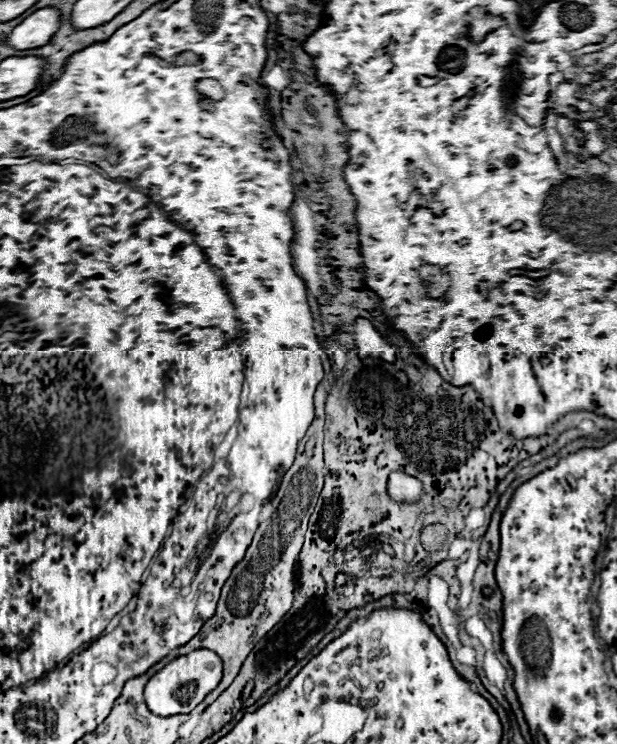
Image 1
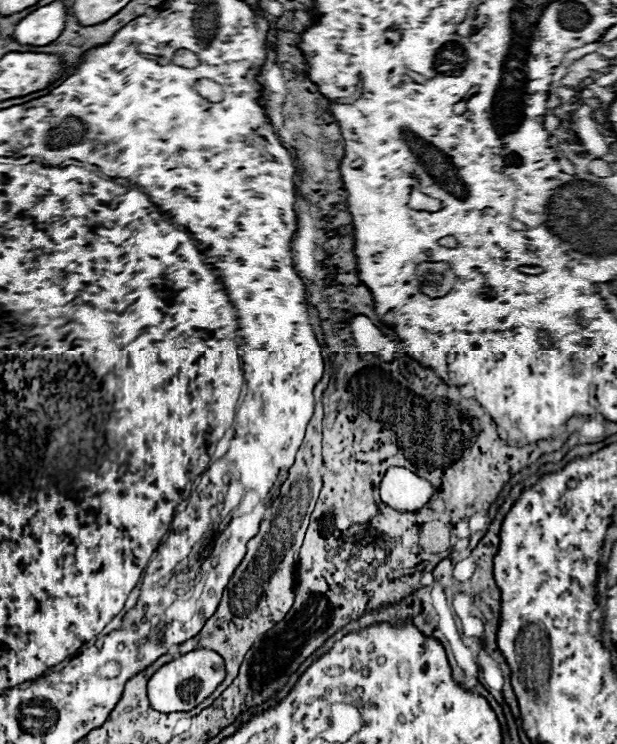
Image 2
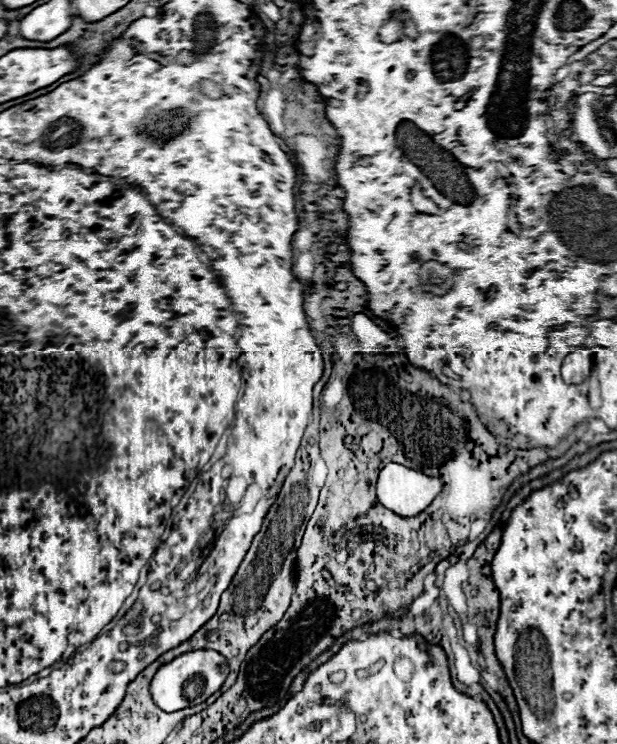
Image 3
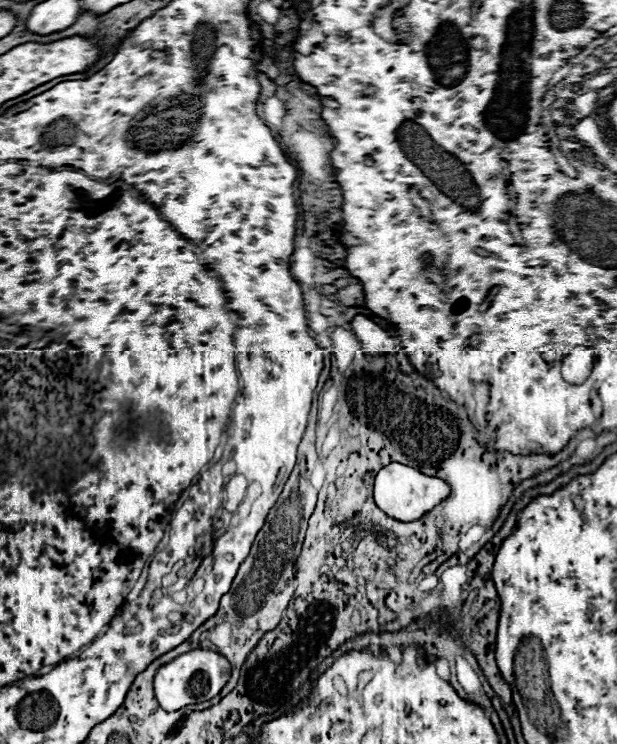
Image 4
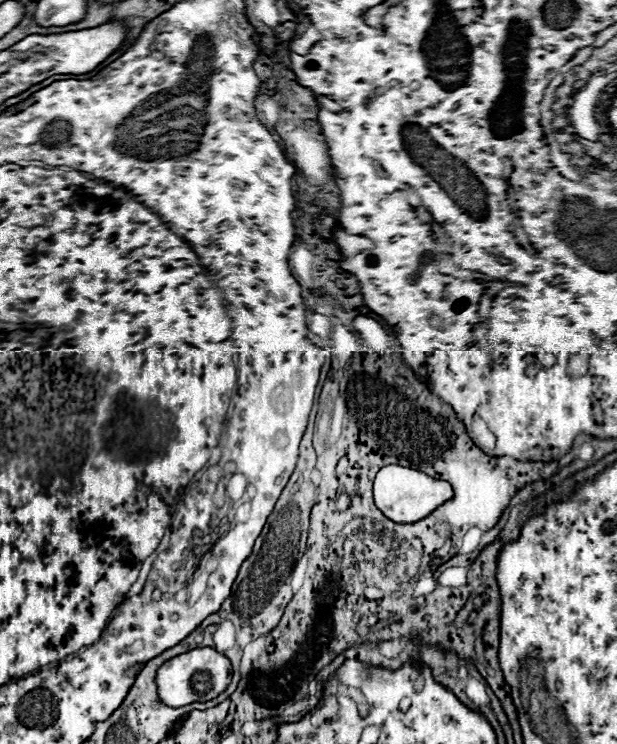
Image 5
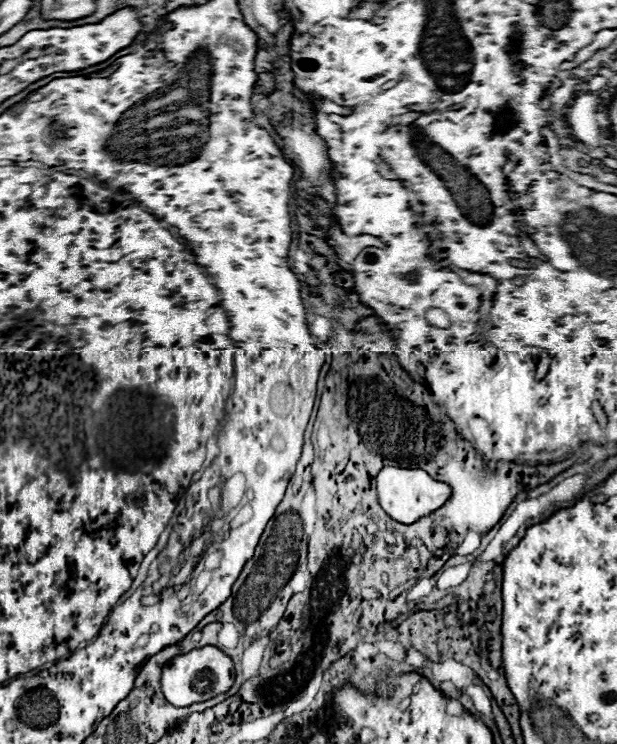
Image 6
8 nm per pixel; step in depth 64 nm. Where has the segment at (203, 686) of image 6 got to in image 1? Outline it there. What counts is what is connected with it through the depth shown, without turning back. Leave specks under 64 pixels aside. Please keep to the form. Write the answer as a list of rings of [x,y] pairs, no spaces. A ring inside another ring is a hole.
[[[194,650],[186,656],[174,658],[166,664],[160,672],[156,672],[150,682],[146,684],[144,696],[148,708],[158,716],[172,716],[172,714],[188,714],[192,712],[222,680],[222,660],[218,654],[210,650]]]

